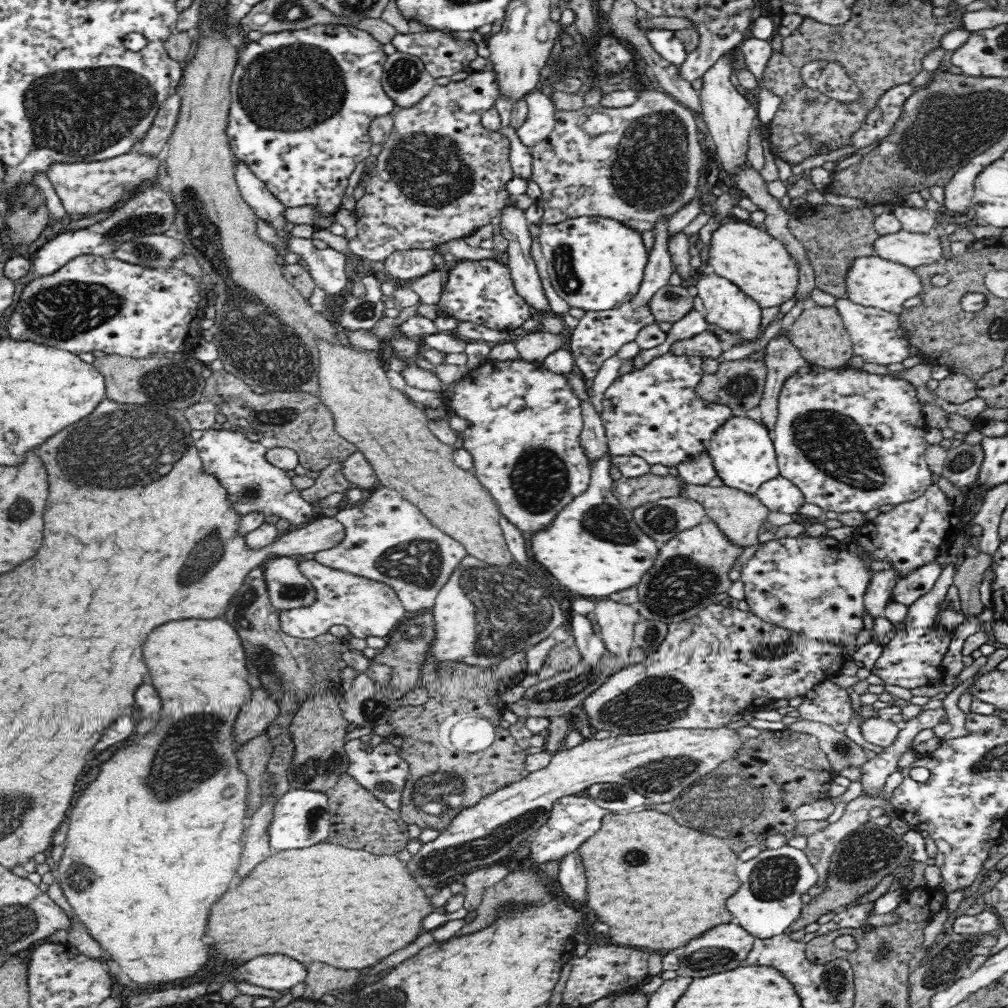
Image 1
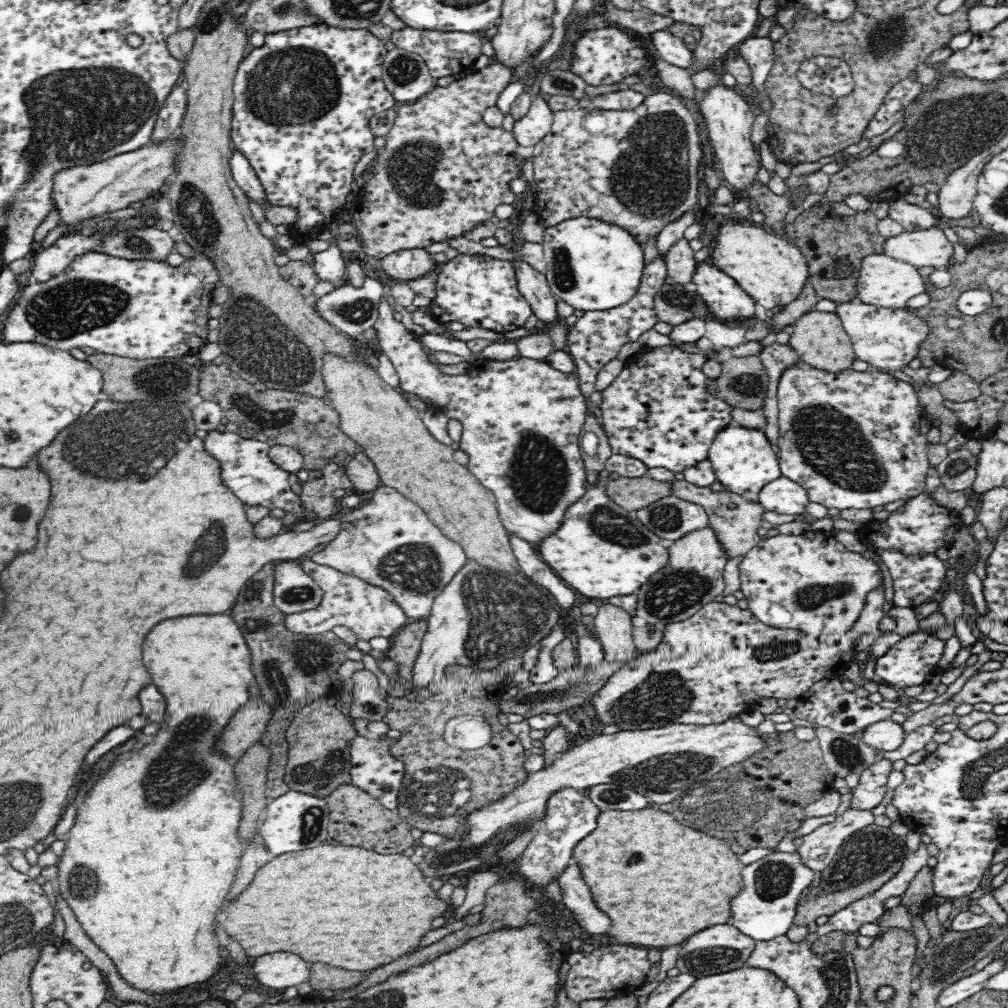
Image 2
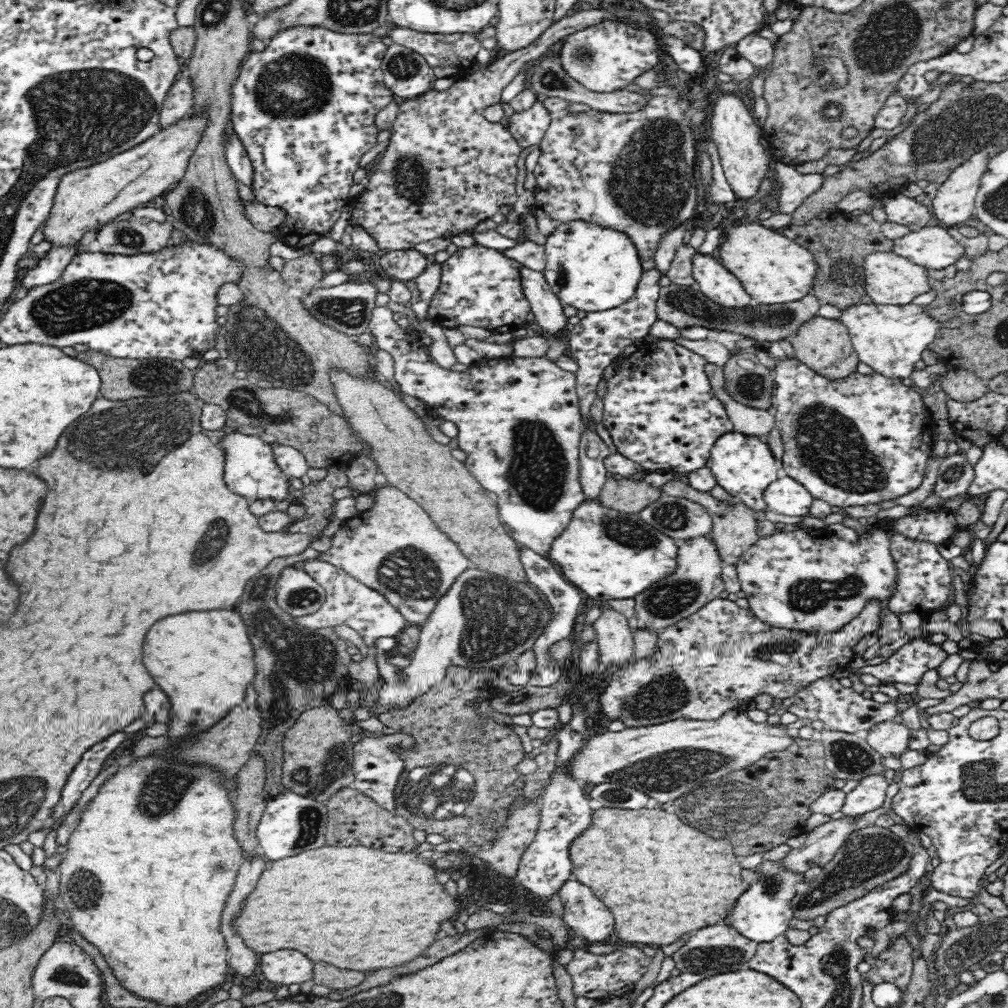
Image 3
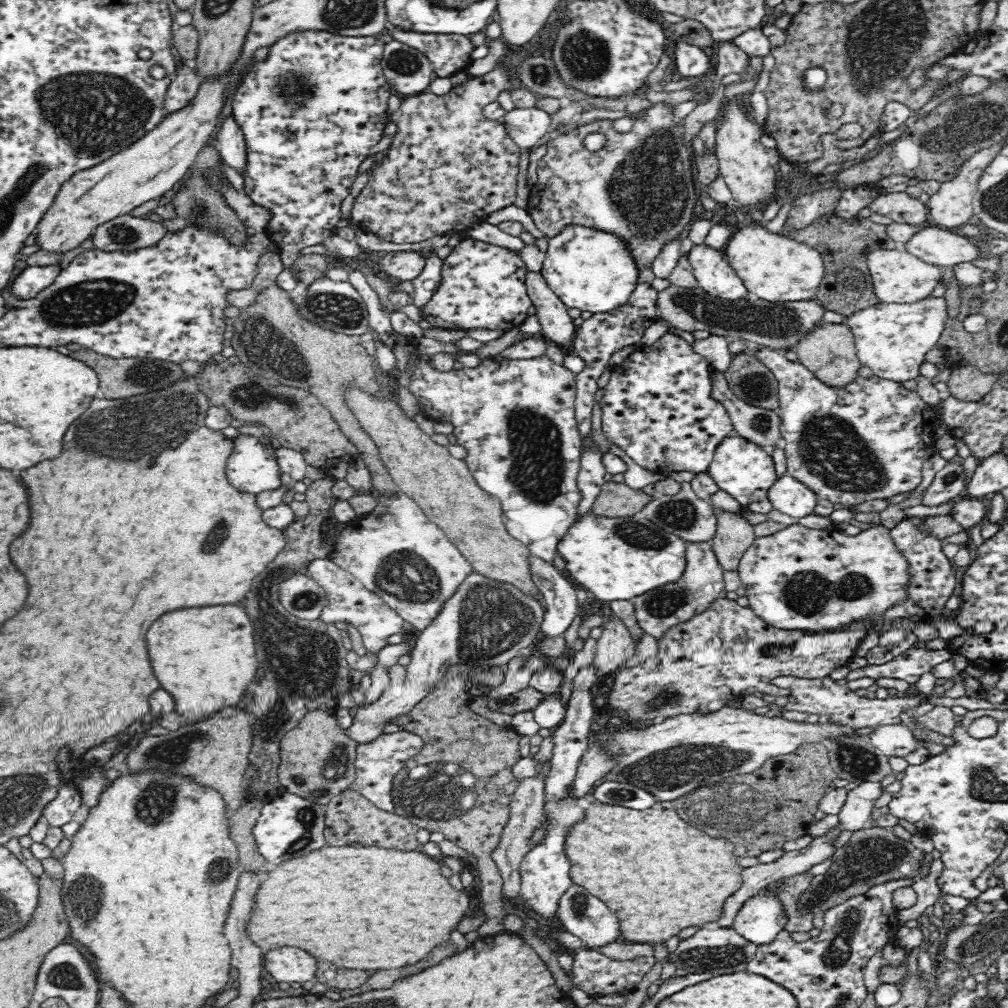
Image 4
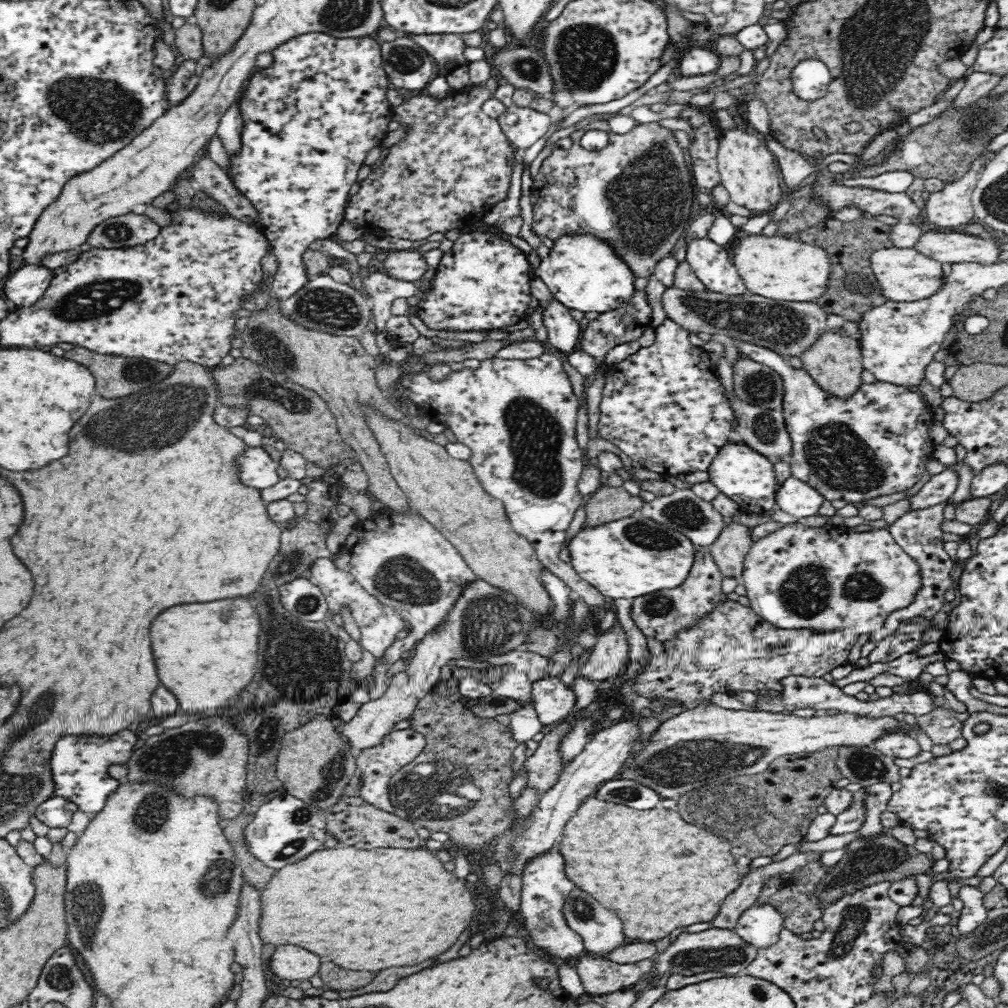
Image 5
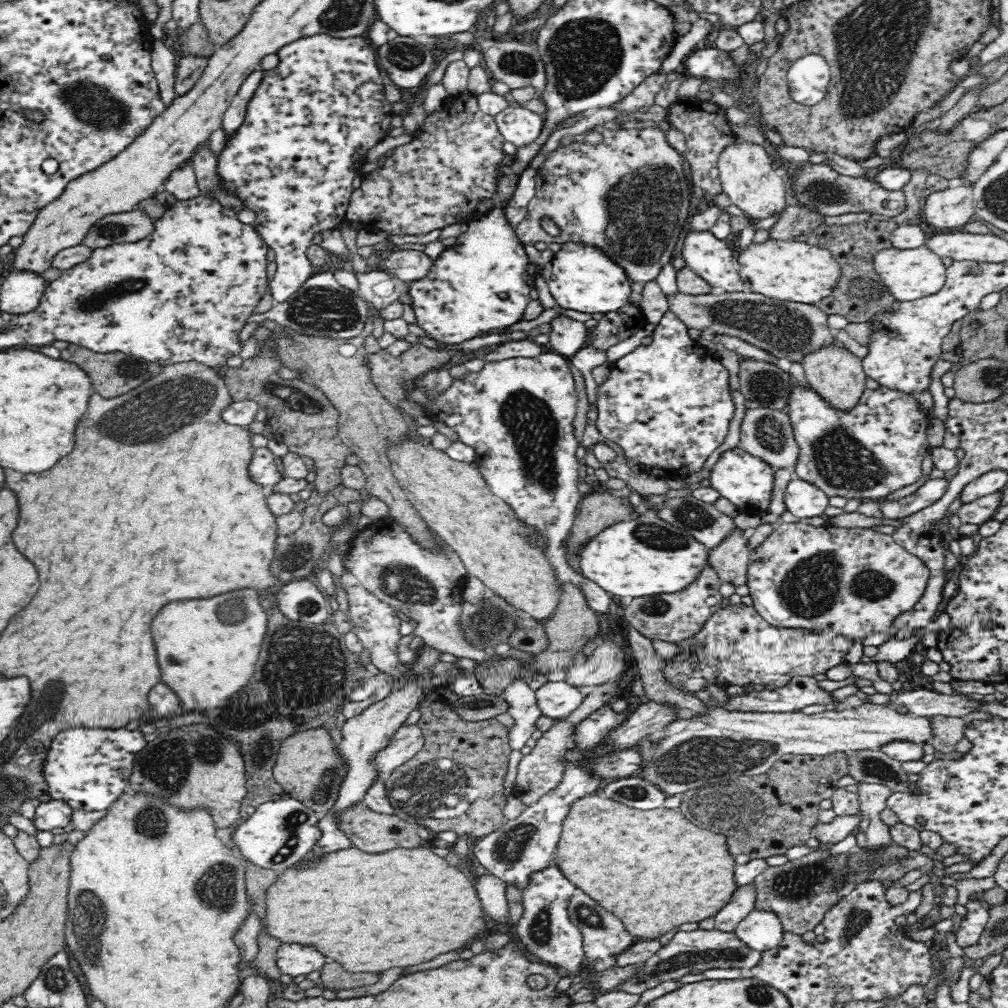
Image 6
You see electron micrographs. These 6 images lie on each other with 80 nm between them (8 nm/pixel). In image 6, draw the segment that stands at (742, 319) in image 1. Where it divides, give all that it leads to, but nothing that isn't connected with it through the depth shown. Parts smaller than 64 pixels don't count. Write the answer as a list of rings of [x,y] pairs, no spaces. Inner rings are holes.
[[[691,230],[685,238],[682,256],[687,267],[715,291],[737,293],[744,290],[734,252],[710,231]]]

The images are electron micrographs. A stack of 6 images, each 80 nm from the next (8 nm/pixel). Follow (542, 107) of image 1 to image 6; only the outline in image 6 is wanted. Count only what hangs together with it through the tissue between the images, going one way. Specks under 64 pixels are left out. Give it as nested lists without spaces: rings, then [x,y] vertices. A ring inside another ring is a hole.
[[[508,106],[493,118],[505,142],[512,142],[518,149],[531,145],[545,126],[543,115],[522,106]]]

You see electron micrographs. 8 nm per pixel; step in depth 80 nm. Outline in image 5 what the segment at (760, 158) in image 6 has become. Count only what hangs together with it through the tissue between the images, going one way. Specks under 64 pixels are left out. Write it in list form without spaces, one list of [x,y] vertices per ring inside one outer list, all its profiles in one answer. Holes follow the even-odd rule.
[[[737,116],[736,128],[722,129],[718,140],[717,168],[722,186],[730,193],[732,202],[745,206],[756,214],[774,210],[784,200],[782,197],[781,170],[777,158],[764,144],[759,133],[749,132],[748,123]],[[740,127],[740,128],[739,128]]]

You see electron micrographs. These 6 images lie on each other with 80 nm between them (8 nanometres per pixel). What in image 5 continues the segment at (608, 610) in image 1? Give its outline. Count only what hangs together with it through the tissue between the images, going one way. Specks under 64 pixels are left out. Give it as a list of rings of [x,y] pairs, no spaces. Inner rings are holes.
[[[615,624],[597,637],[588,664],[582,666],[579,676],[587,676],[596,683],[606,678],[618,678],[627,670],[630,661],[626,631]]]

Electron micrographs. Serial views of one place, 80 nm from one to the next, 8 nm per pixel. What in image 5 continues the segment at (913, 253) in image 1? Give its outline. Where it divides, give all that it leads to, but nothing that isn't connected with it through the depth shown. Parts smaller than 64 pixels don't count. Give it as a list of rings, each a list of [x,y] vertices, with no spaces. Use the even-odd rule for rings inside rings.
[[[928,230],[920,234],[914,244],[918,253],[933,258],[942,264],[950,263],[984,263],[996,262],[1000,249],[998,241],[985,235],[968,235],[959,232],[938,232]]]

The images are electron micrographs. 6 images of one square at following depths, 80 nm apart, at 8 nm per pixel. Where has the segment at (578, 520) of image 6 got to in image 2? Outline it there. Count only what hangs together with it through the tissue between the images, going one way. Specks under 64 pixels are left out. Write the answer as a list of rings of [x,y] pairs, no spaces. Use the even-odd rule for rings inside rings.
[[[647,475],[636,478],[609,479],[606,485],[608,496],[628,511],[640,510],[652,502],[672,495],[673,481],[658,481]]]

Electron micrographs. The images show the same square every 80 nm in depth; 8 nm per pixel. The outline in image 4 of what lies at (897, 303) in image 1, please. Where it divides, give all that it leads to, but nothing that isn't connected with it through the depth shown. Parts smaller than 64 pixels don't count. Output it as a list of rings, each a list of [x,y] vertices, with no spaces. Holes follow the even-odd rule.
[[[900,247],[870,251],[866,262],[872,279],[872,291],[880,303],[906,304],[925,299],[936,288],[943,275],[939,266],[926,263]]]

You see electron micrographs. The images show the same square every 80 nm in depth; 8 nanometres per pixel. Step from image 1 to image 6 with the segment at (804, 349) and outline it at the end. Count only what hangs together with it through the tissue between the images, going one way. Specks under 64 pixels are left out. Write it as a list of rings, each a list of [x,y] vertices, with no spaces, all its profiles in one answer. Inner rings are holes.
[[[836,336],[832,338],[832,344],[822,346],[816,352],[810,352],[802,358],[805,377],[809,385],[822,397],[830,406],[840,410],[850,410],[858,404],[860,394],[864,392],[866,374],[863,370],[863,359],[846,349],[837,341]]]

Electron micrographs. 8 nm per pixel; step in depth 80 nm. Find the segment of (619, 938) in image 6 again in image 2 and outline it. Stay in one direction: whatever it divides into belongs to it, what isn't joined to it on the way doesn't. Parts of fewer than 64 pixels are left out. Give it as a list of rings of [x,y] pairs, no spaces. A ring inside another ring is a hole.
[[[573,858],[562,870],[558,880],[562,895],[561,902],[570,910],[580,930],[586,930],[590,934],[606,934],[610,930],[610,918],[596,908],[590,888],[586,886],[580,867]]]

